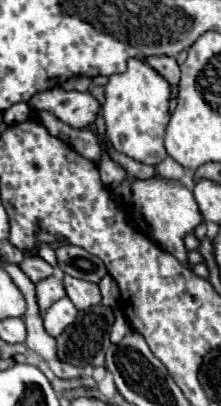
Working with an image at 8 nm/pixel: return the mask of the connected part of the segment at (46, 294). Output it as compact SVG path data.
M53 274L49 278L43 278L41 282L37 282L37 302L41 306L41 314L59 298L65 296L65 284L63 278Z

